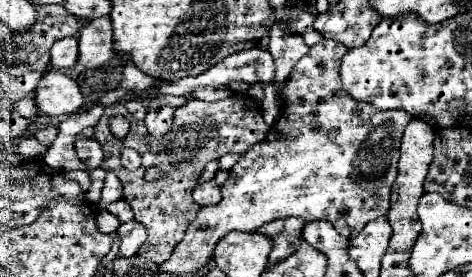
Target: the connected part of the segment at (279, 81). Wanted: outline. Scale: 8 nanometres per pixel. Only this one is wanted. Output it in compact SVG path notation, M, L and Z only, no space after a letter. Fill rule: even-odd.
M272 26L270 28L270 42L268 42L268 50L274 56L276 62L276 72L274 72L274 86L280 88L282 84L288 82L290 72L294 68L294 64L310 50L310 46L300 38L300 36L286 36L282 34L280 26Z

